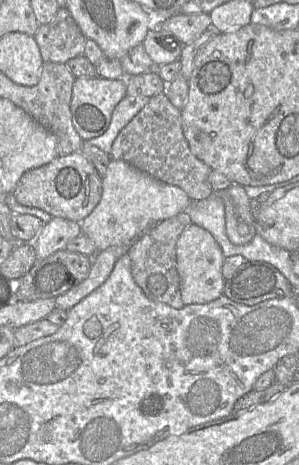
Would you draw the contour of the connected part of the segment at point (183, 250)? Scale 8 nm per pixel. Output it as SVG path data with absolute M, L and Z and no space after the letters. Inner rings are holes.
M190 223L176 242L176 268L180 279L180 293L184 305L205 304L223 294L225 279L221 274L224 256L212 234Z

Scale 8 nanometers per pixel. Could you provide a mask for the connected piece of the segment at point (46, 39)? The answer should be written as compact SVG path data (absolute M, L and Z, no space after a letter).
M66 7L59 8L51 22L40 25L33 37L43 62L62 64L83 55L87 39Z

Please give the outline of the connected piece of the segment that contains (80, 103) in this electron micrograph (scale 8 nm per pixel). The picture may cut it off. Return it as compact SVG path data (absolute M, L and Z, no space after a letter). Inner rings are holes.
M75 78L70 112L80 138L87 141L102 135L116 105L126 96L126 78Z

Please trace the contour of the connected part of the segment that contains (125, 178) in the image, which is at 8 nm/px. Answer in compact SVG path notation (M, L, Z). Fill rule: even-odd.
M110 159L105 175L101 178L101 198L91 213L80 222L81 232L92 241L97 251L111 246L130 245L154 224L184 212L190 201L181 188L157 180L123 160Z

